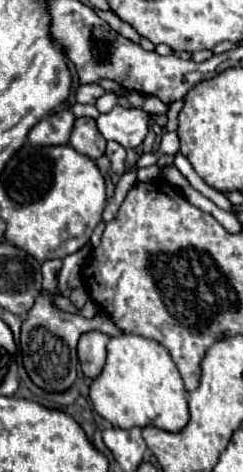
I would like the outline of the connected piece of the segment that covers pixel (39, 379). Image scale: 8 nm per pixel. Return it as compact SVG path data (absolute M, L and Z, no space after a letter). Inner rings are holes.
M59 291L39 295L39 299L35 301L27 319L21 325L21 353L23 353L25 371L29 373L31 381L45 391L65 391L73 385L77 377L77 353L75 351L77 351L79 335L91 329L107 331L107 335L111 337L123 333L105 311L101 311L93 319L87 319L83 315L73 315L73 313L65 313L57 309L53 305L55 295L59 295Z

